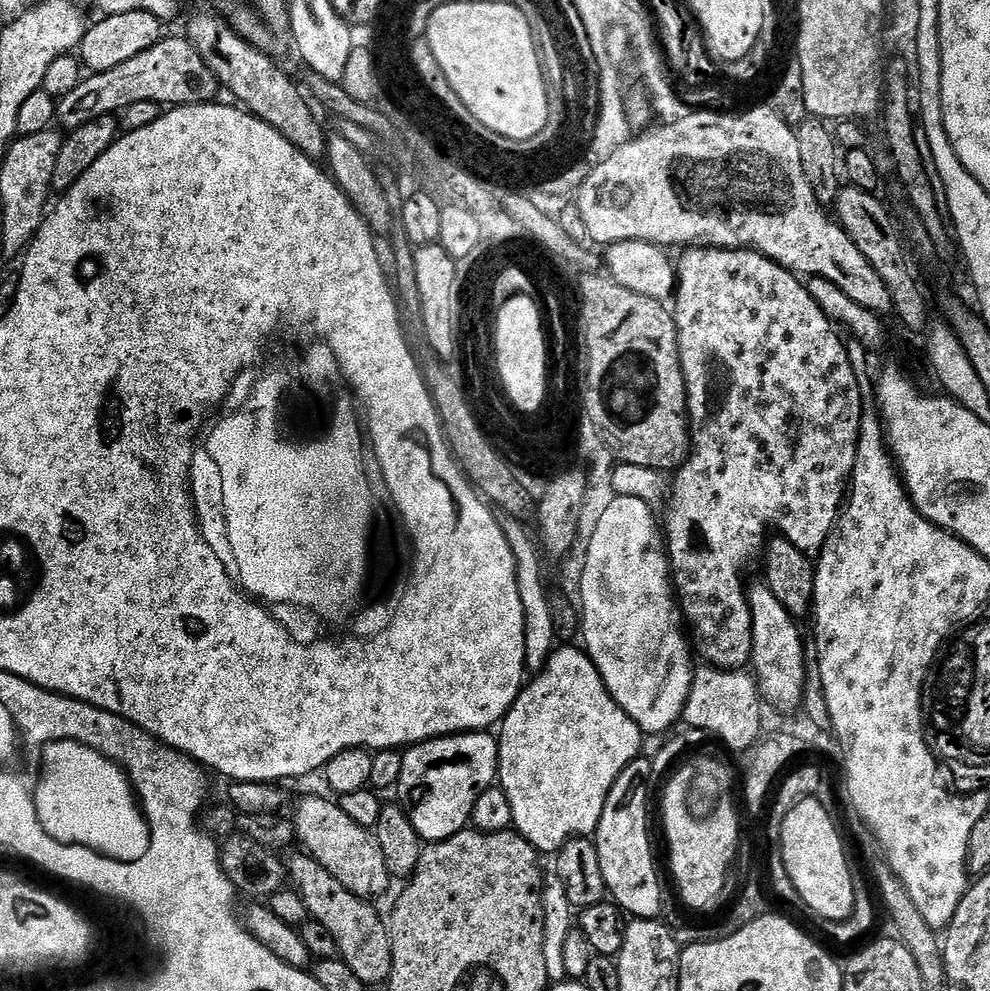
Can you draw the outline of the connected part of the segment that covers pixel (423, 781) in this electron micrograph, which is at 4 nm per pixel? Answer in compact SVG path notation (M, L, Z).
M488 730L461 732L455 736L437 736L435 740L411 745L403 753L403 757L398 791L408 796L407 816L424 842L449 840L451 836L465 831L469 827L472 811L479 796L497 783L500 770L500 746L497 737Z

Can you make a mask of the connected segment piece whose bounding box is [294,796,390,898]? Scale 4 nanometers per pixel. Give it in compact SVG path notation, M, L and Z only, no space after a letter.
M308 796L296 804L296 818L294 817L297 841L303 842L303 847L346 890L350 890L356 896L373 898L380 896L388 888L390 875L387 868L387 858L383 856L379 838L371 828L364 828L354 822L353 818L345 813L335 799L327 800L324 796Z

